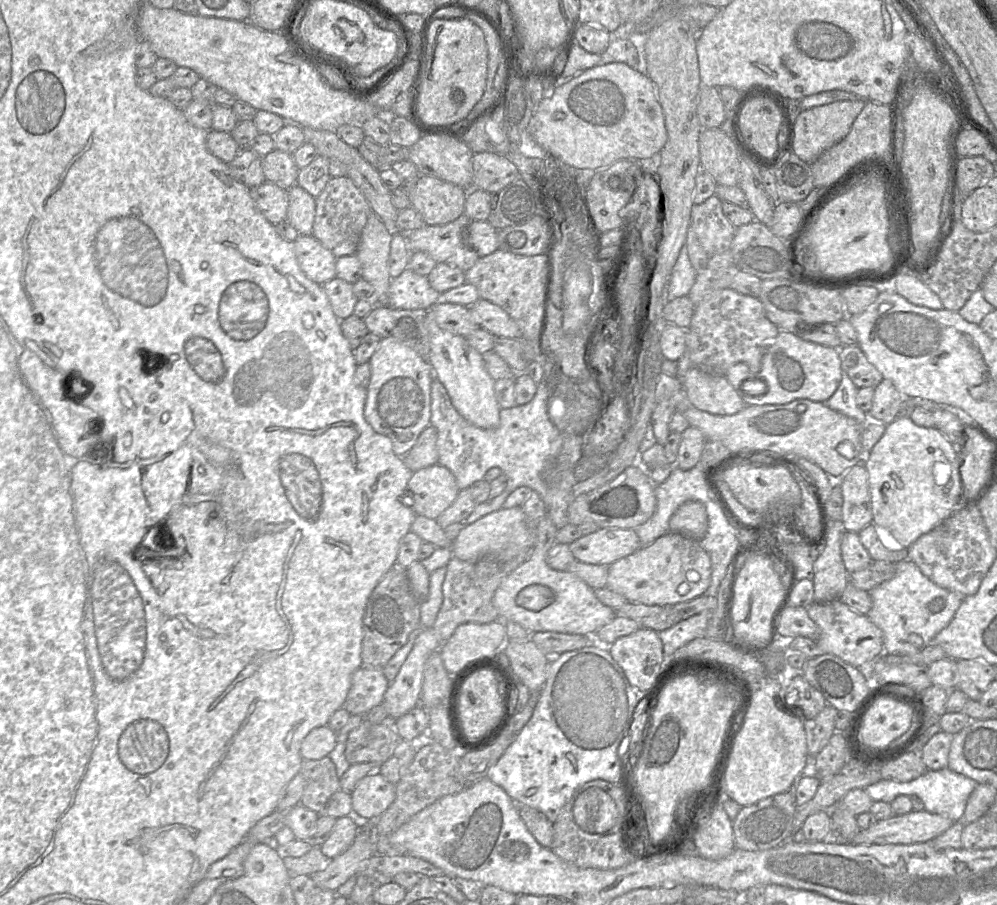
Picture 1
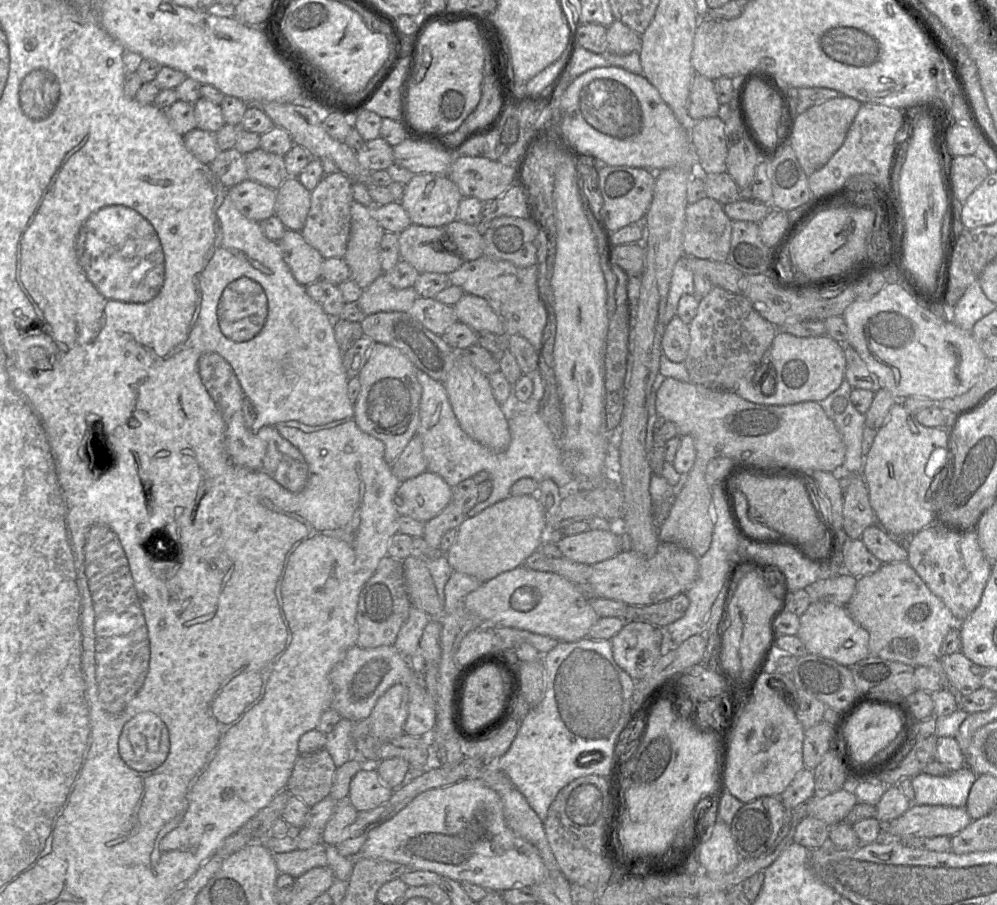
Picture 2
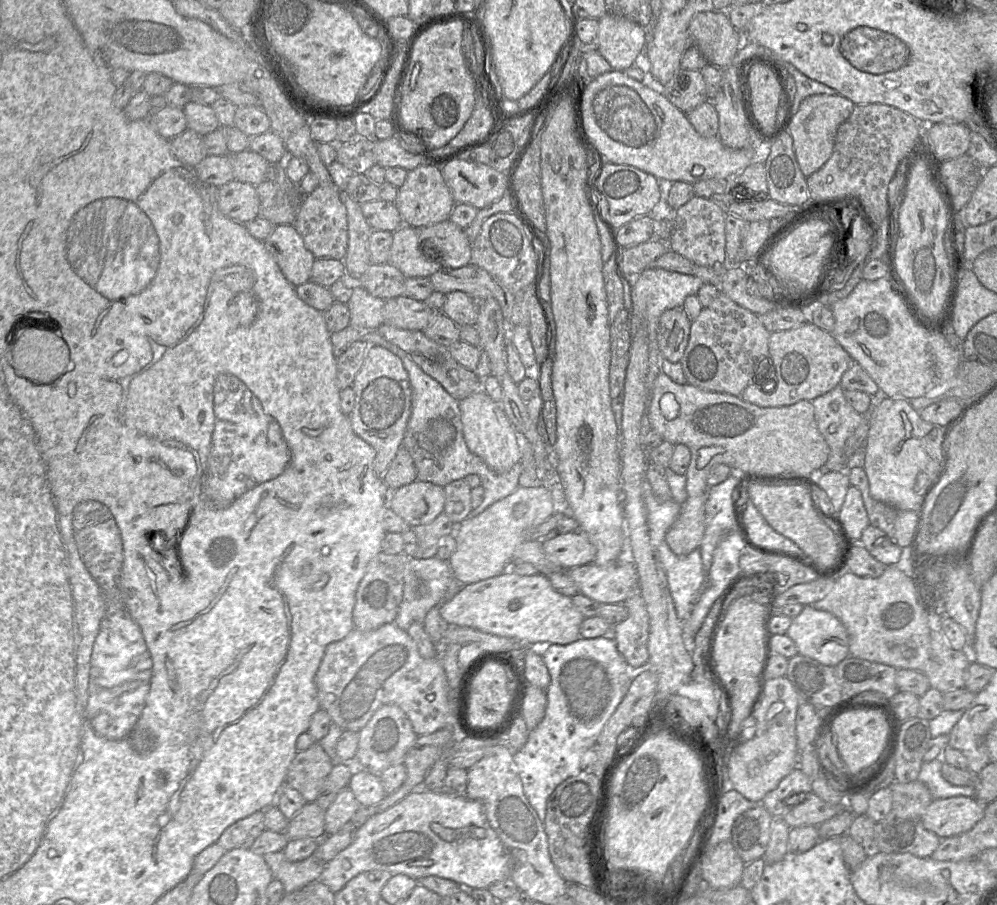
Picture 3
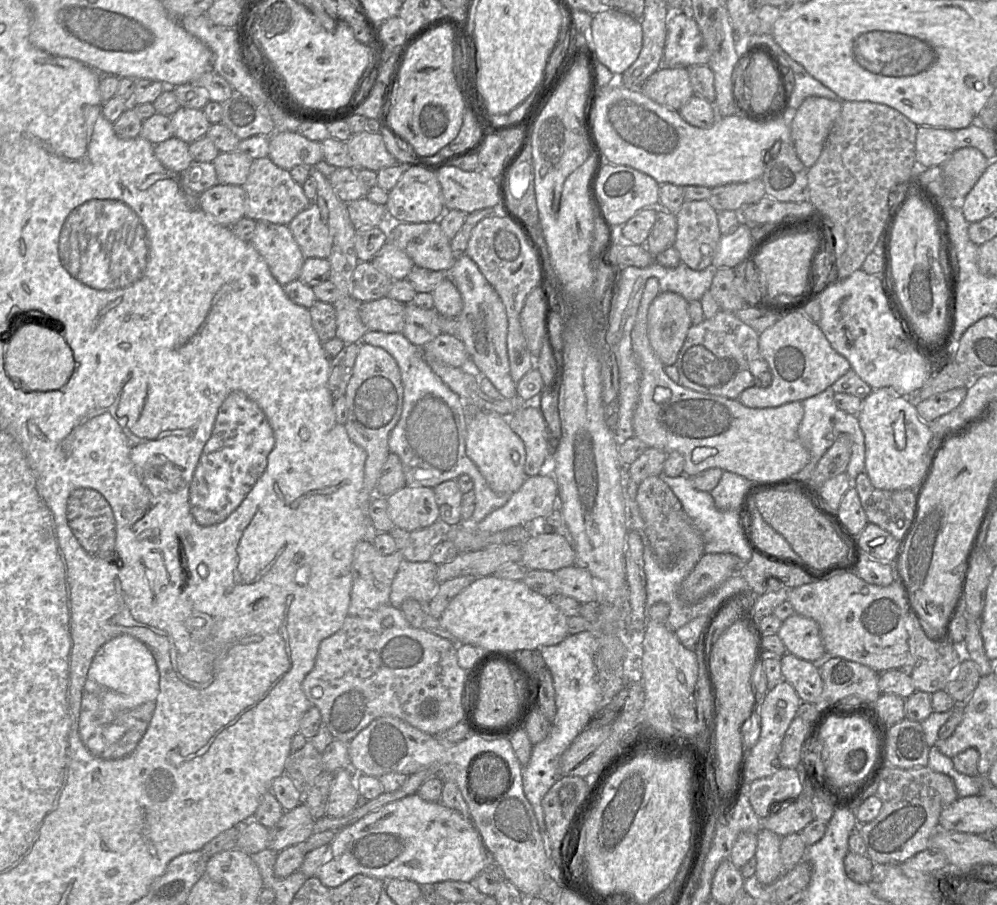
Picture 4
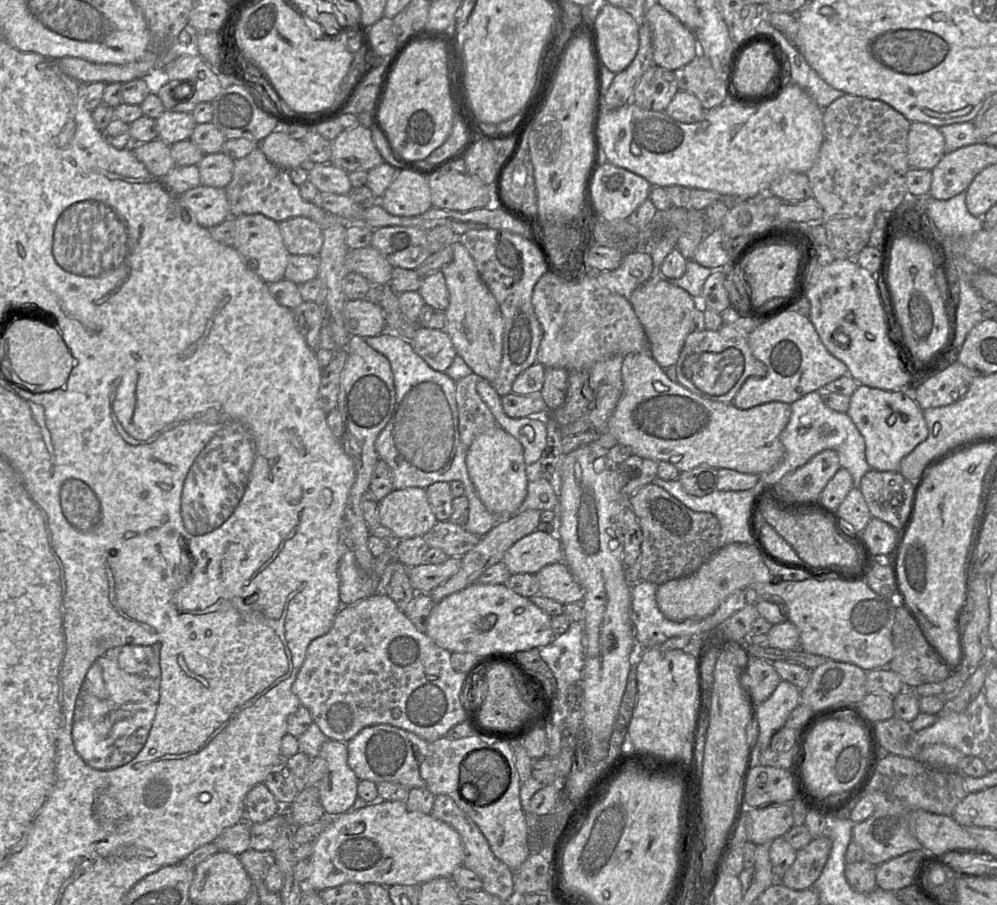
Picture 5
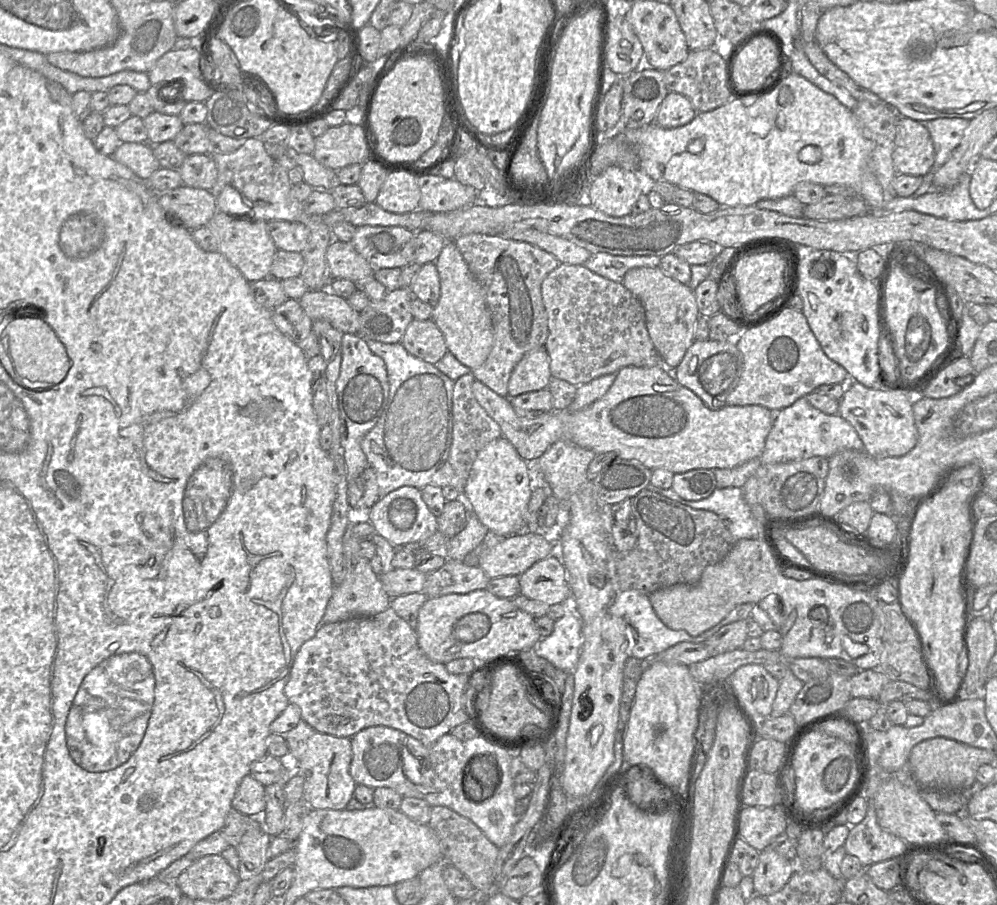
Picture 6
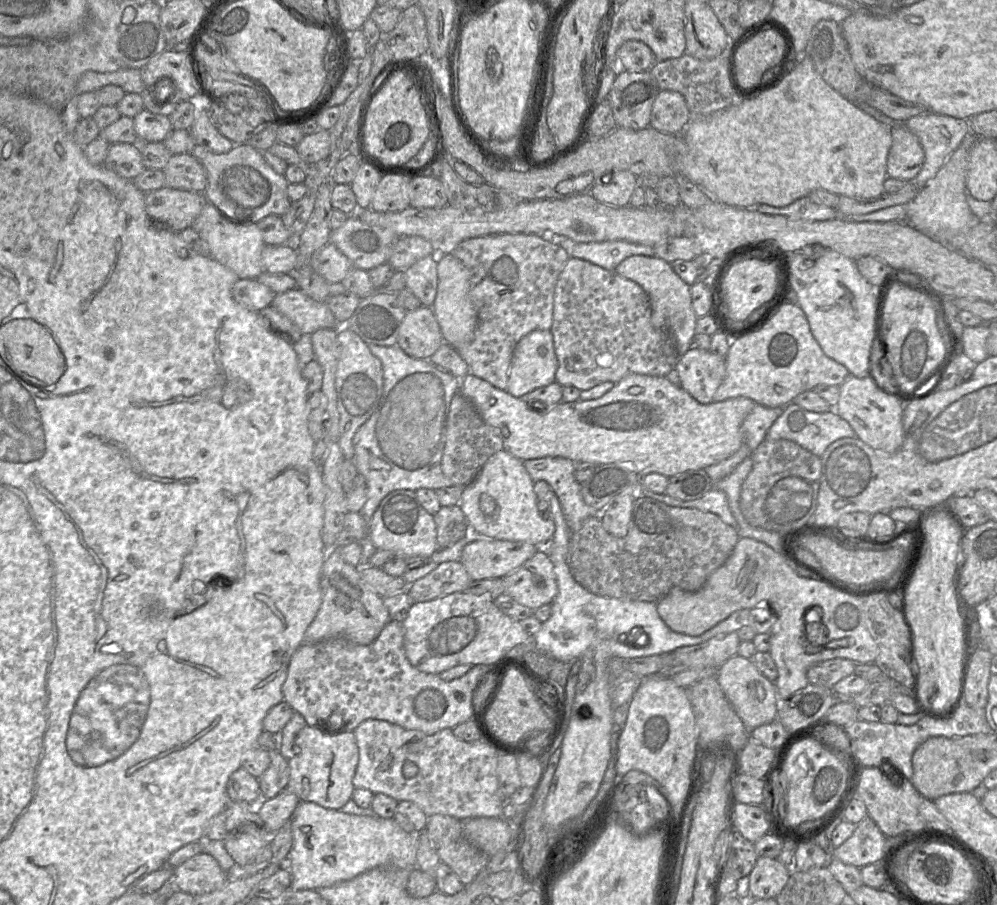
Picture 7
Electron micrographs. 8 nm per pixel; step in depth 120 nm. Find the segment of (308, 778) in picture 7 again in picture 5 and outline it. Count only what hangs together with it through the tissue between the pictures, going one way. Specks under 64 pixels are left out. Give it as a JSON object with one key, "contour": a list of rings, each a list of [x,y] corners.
{"contour":[[[327,739],[320,748],[319,756],[327,762],[327,772],[317,784],[326,815],[338,816],[352,811],[358,798],[360,780],[348,764],[347,744]]]}

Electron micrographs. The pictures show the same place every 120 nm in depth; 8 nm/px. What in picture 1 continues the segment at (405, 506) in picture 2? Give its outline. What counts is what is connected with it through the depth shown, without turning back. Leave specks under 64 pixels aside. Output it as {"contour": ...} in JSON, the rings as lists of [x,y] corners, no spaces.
{"contour":[[[437,463],[412,473],[407,484],[407,492],[400,497],[400,502],[412,508],[416,515],[436,519],[452,505],[458,493],[459,488],[453,473]]]}

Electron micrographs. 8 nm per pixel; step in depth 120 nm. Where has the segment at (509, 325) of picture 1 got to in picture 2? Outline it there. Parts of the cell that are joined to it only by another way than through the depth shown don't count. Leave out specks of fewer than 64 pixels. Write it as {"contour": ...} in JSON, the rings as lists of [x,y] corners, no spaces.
{"contour":[[[464,293],[453,308],[458,322],[466,324],[476,332],[505,334],[500,319],[483,298]]]}

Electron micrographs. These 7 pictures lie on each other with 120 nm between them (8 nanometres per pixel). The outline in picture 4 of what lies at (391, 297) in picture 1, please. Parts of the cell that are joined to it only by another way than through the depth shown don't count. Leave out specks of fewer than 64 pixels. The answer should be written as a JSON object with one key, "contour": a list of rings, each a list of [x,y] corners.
{"contour":[[[350,295],[335,302],[336,336],[346,345],[362,342],[363,335],[368,331],[359,316],[361,302]]]}

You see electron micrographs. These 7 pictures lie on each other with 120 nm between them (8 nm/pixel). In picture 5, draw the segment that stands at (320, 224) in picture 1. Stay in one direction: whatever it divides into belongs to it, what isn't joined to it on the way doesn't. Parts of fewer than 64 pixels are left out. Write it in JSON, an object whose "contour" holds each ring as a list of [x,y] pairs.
{"contour":[[[298,216],[278,222],[290,254],[317,256],[323,245],[323,230],[312,219]]]}

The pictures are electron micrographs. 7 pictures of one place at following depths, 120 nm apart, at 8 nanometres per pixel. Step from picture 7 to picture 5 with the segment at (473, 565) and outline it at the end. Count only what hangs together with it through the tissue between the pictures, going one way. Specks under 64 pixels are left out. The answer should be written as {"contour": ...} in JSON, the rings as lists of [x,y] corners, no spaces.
{"contour":[[[538,529],[514,543],[502,559],[511,575],[536,574],[543,567],[563,560],[560,540]]]}

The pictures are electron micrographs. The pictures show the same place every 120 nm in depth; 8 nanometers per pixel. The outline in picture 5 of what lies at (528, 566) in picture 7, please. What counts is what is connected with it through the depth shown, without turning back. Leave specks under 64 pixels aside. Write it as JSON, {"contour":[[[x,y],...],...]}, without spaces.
{"contour":[[[564,562],[543,567],[536,574],[539,594],[560,604],[581,603],[583,590]]]}

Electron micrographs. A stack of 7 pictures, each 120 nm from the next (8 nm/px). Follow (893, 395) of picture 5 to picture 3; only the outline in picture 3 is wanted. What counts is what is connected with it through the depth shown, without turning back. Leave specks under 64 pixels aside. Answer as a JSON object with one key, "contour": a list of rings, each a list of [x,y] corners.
{"contour":[[[881,395],[879,399],[874,400],[868,414],[870,430],[866,442],[864,470],[872,498],[899,510],[921,512],[927,489],[934,481],[939,481],[944,471],[944,427],[924,421],[907,399],[892,399]]]}

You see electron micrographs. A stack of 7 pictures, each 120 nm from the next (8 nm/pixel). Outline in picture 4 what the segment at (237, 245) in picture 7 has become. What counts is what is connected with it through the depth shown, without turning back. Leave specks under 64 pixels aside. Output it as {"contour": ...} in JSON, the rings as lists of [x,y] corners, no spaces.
{"contour":[[[257,220],[249,242],[266,261],[280,285],[298,279],[306,258],[288,225]]]}

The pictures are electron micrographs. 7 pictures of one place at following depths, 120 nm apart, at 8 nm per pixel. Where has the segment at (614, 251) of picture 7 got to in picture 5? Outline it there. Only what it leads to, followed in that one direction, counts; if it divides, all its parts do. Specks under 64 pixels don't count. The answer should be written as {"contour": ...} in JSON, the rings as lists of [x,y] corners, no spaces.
{"contour":[[[636,251],[625,254],[621,265],[615,270],[602,270],[590,272],[595,274],[599,283],[609,291],[630,299],[634,290],[645,283],[654,271],[653,260],[647,251]]]}

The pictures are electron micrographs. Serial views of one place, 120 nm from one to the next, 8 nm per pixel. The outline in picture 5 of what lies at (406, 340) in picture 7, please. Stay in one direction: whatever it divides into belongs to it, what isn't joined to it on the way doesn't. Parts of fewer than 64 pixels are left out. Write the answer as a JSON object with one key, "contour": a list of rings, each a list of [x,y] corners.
{"contour":[[[418,326],[409,342],[414,351],[435,371],[445,372],[457,355],[449,335],[444,330]]]}

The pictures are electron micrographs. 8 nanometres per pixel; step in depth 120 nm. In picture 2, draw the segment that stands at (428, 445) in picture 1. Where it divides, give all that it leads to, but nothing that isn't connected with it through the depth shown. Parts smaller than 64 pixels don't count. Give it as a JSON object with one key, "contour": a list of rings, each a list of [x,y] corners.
{"contour":[[[418,434],[411,438],[402,453],[391,465],[391,469],[400,482],[416,477],[427,470],[422,441]]]}

